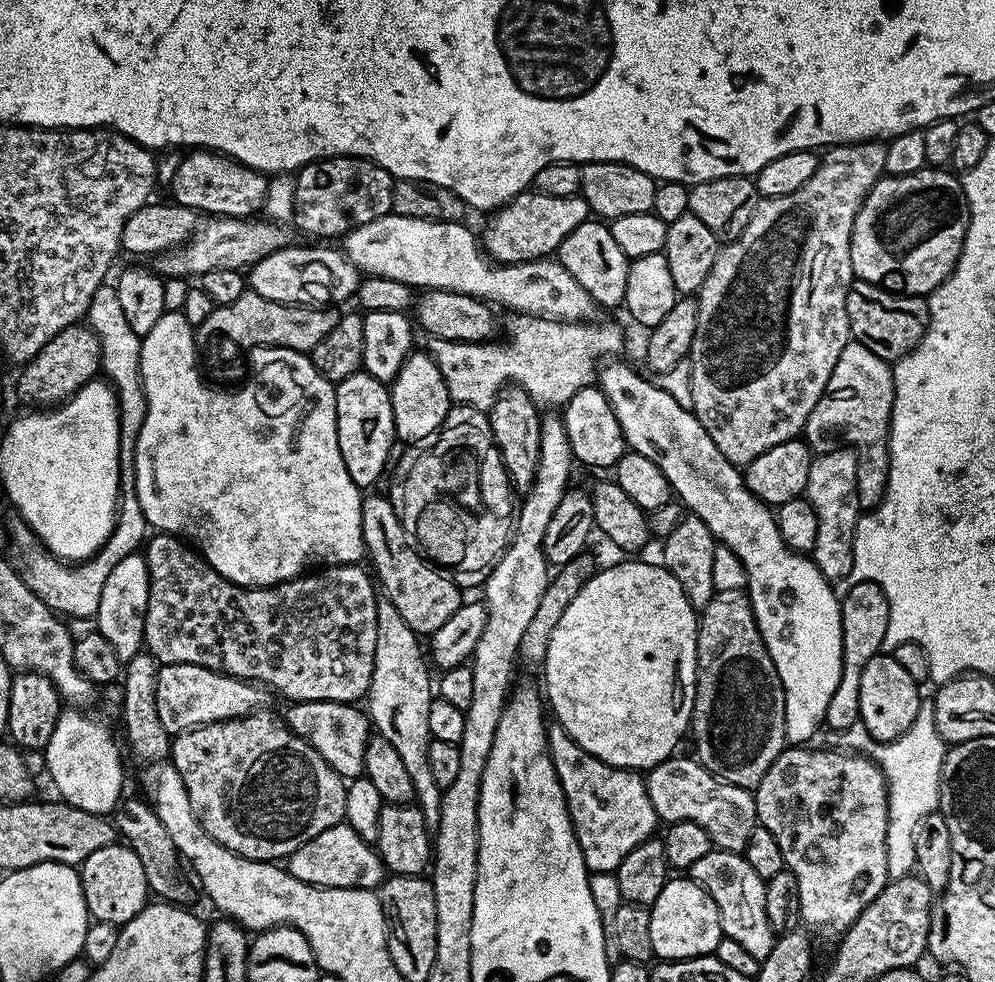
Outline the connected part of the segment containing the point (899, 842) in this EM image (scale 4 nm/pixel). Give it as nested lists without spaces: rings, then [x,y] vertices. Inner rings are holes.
[[[930,696],[923,697],[910,729],[896,740],[876,740],[864,724],[859,722],[842,731],[831,731],[827,735],[827,745],[831,749],[867,755],[883,771],[888,788],[886,854],[889,881],[913,873],[917,865],[916,838],[924,822],[922,819],[939,809],[941,768],[948,746],[938,734],[937,719],[934,718],[935,709],[935,699]]]

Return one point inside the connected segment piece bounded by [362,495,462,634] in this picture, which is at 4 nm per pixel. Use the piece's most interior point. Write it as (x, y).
(418, 590)

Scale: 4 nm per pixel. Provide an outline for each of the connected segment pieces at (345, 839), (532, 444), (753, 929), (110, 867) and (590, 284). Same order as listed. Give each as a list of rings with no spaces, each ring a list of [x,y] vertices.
[[[346,822],[322,830],[318,838],[310,838],[298,850],[287,857],[288,873],[316,888],[370,888],[379,889],[386,876],[386,869],[380,861],[380,853],[373,845],[368,844]]]
[[[506,386],[496,395],[494,406],[486,413],[492,439],[496,442],[496,449],[500,451],[504,468],[508,472],[508,483],[520,494],[531,492],[532,484],[536,481],[542,442],[542,415],[540,416],[539,411],[541,412],[541,409],[525,388]]]
[[[713,850],[702,854],[686,872],[714,898],[725,937],[739,942],[752,957],[764,960],[776,945],[778,936],[772,931],[770,918],[766,918],[766,881],[754,874],[744,855]]]
[[[123,842],[106,846],[102,850],[94,850],[90,858],[79,865],[80,881],[86,898],[88,915],[93,921],[102,924],[122,926],[130,922],[149,903],[150,889],[146,882],[146,874],[142,870],[142,862],[138,854]]]
[[[596,218],[578,226],[563,240],[558,249],[558,259],[566,270],[574,277],[574,282],[594,298],[601,309],[620,308],[626,294],[626,278],[628,277],[629,258],[622,254],[618,242],[614,242],[614,234],[607,223]]]

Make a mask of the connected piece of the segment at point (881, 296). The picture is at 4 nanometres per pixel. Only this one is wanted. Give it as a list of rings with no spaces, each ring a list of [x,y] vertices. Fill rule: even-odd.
[[[853,279],[846,294],[846,314],[851,339],[866,350],[874,350],[878,358],[895,362],[907,352],[912,352],[928,328],[928,302],[922,296],[906,296],[889,292],[878,284]]]

